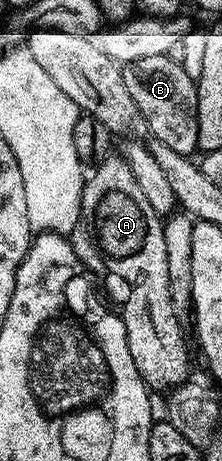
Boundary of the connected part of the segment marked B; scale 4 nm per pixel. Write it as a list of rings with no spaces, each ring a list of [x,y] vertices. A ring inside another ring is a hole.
[[[163,53],[139,57],[121,67],[123,82],[138,111],[149,126],[154,140],[163,142],[176,153],[192,156],[198,150],[199,121],[197,120],[197,85],[181,63]]]

